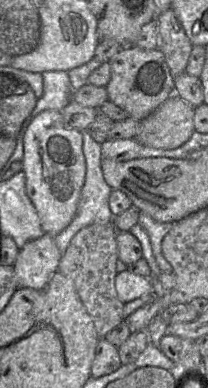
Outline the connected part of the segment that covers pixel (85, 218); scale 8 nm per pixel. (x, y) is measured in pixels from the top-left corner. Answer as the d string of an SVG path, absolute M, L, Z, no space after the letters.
M87 129L82 131L85 158L85 182L81 190L76 215L71 223L55 237L57 248L66 251L74 235L84 227L113 222L109 207L112 188L106 183L101 169L101 144L96 142Z

